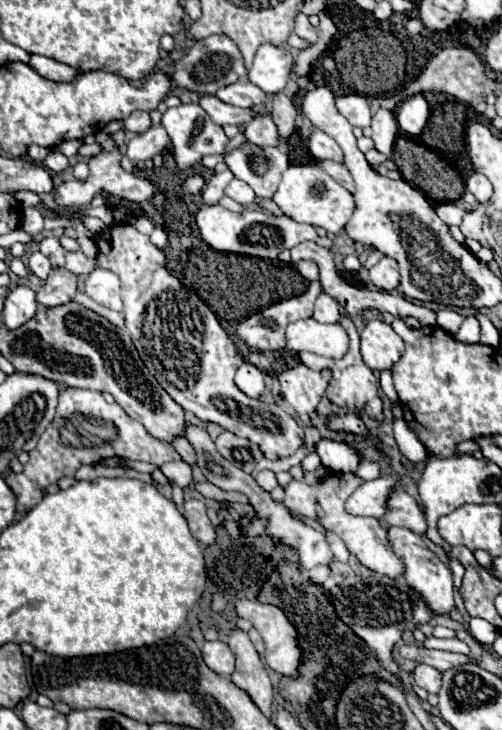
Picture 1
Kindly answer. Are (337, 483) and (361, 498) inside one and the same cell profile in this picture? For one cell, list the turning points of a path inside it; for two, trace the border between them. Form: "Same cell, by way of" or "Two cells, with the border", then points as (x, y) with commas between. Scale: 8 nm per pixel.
Two cells, with the border (365, 481), (346, 500), (346, 512), (356, 516), (377, 518), (381, 521)

